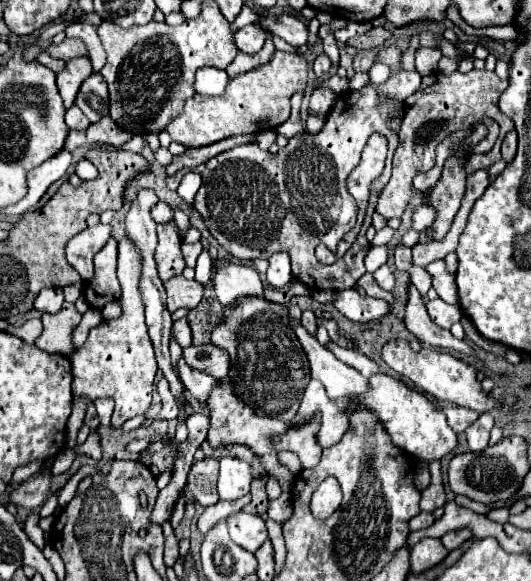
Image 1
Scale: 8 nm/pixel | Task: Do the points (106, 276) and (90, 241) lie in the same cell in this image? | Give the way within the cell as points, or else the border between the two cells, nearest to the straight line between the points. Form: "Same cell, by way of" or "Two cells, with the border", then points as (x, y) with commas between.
Two cells, with the border (84, 283), (94, 276), (94, 255), (104, 247), (111, 236)

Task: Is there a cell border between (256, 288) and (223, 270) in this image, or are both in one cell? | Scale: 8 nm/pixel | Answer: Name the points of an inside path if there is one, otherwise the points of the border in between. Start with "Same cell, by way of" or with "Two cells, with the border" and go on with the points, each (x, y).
Same cell, by way of (237, 281)

